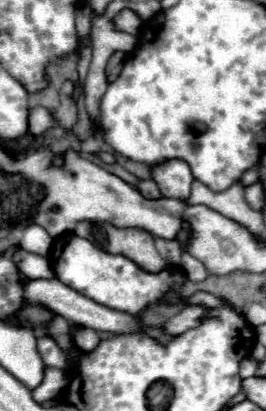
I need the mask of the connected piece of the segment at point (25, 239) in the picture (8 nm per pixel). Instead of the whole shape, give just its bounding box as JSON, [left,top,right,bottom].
[20,224,52,257]

